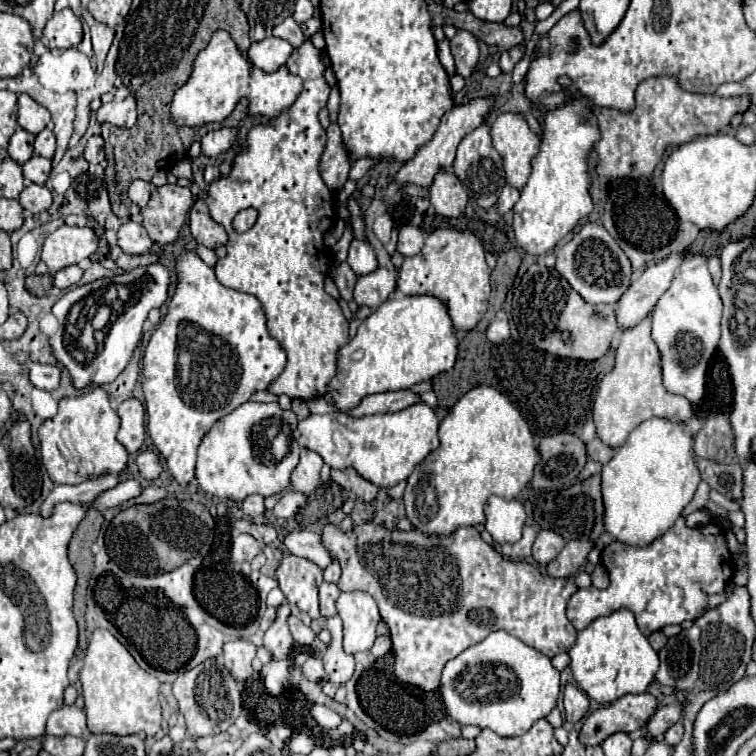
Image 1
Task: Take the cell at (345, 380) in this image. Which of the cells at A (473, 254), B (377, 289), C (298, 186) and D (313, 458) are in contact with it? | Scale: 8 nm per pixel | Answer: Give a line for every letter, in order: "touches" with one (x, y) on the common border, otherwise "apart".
A: touches (436, 297)
B: touches (385, 301)
C: touches (336, 365)
D: apart

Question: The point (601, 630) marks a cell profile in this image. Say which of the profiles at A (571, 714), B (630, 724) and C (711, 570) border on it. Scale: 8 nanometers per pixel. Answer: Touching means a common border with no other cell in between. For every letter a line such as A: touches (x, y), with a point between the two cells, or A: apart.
A: touches (582, 690)
B: touches (624, 695)
C: touches (618, 609)

